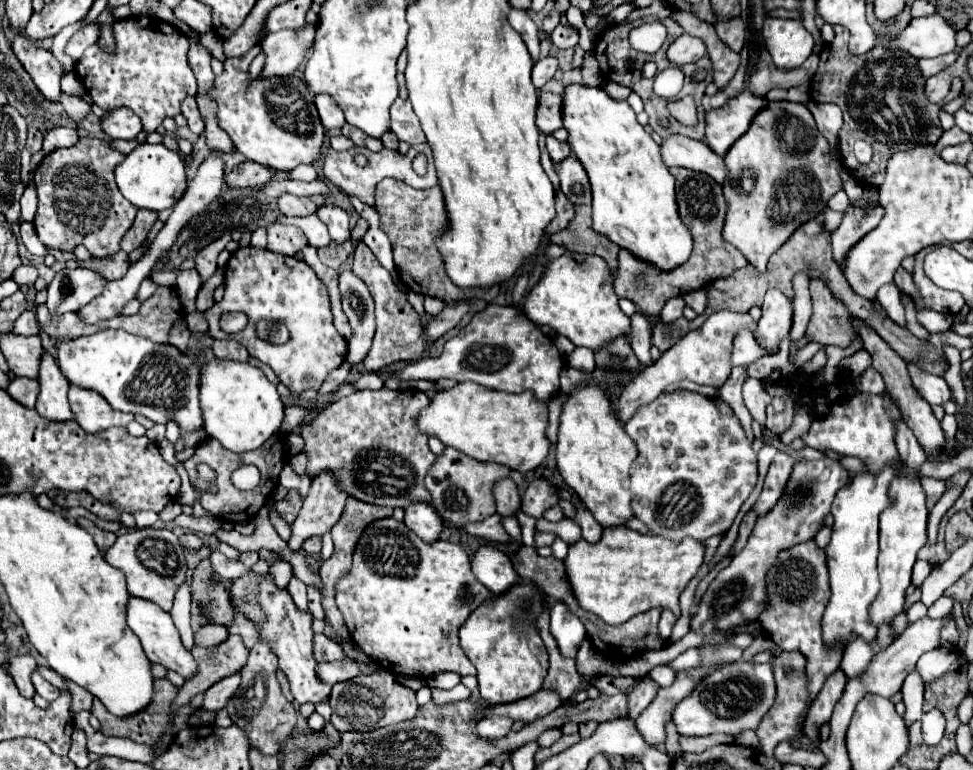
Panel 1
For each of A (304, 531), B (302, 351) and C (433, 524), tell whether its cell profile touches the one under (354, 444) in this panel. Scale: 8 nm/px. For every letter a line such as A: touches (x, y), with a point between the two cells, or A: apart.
A: touches (336, 478)
B: apart
C: touches (417, 501)

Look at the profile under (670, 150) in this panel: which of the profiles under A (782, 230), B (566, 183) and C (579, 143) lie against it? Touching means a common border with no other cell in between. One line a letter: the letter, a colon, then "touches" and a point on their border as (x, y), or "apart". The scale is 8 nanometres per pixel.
A: touches (726, 170)
B: apart
C: touches (661, 157)

